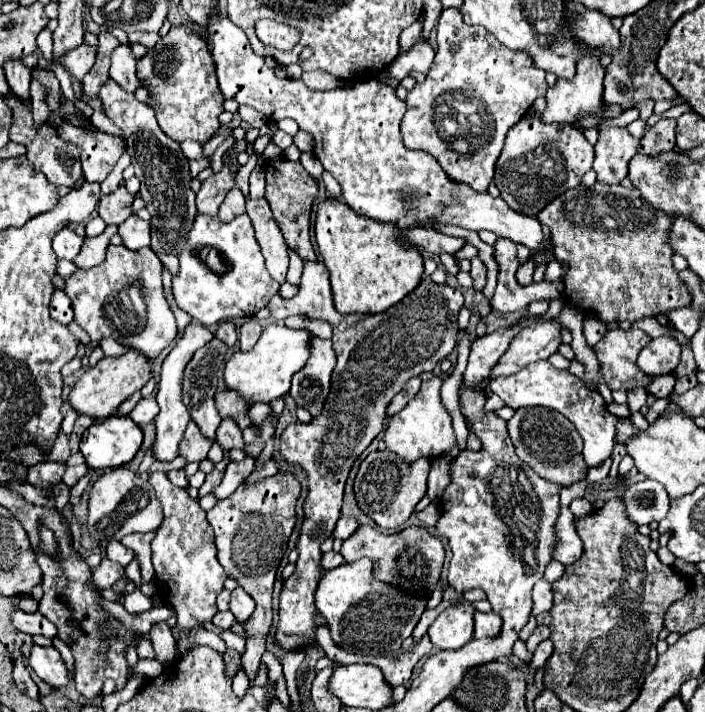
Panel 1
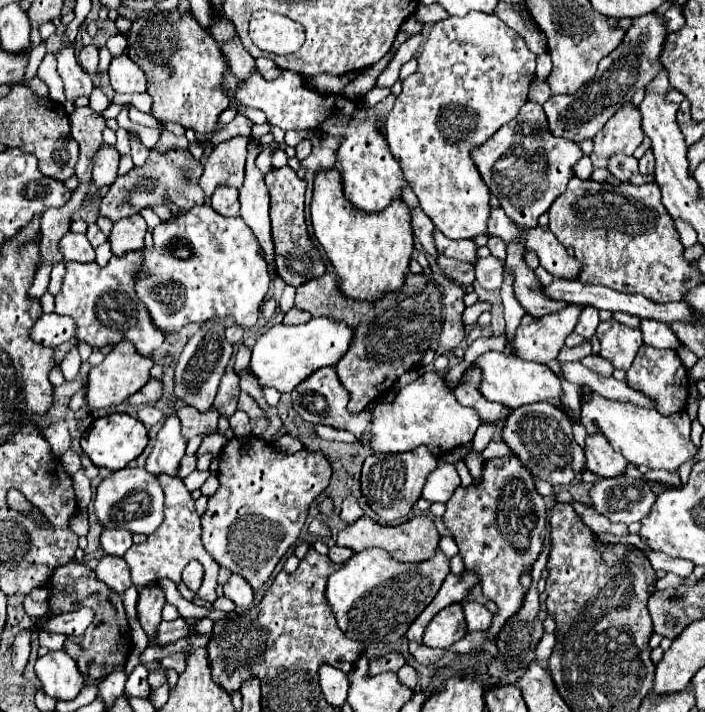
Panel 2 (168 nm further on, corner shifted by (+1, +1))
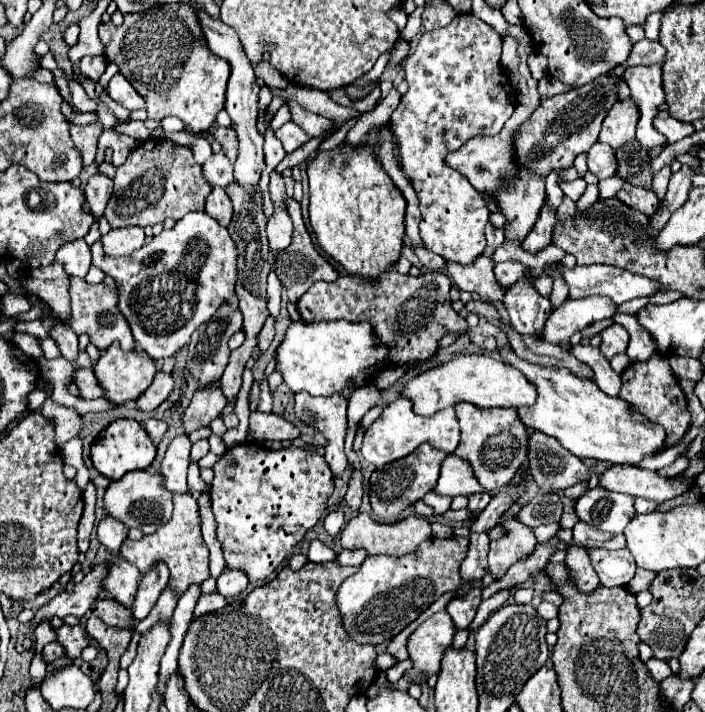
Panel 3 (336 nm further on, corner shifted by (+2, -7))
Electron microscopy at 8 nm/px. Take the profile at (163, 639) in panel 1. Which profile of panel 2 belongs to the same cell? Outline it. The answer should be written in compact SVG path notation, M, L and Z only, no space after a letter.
M150 584L140 590L136 610L138 610L138 620L148 636L156 636L156 628L162 620L160 612L162 612L164 604L166 604L166 598L164 598L164 592L158 584Z

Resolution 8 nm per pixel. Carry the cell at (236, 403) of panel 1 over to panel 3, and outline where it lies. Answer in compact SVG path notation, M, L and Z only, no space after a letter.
M259 410L251 412L249 430L255 442L273 442L273 440L283 442L283 440L295 440L299 436L299 428L295 428L285 418Z

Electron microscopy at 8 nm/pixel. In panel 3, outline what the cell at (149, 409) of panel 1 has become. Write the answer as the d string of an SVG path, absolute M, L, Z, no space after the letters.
M149 418L149 420L145 420L143 428L145 428L145 430L147 430L147 434L151 436L153 444L159 444L159 440L163 438L163 434L167 432L167 424L165 424L163 420L155 420L155 418Z

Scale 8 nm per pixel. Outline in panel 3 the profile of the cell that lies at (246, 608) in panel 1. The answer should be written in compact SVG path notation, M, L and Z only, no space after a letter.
M225 568L225 572L217 578L217 590L221 596L225 596L229 602L235 602L237 598L241 598L241 594L245 592L249 584L247 574L243 574L241 570L231 570Z

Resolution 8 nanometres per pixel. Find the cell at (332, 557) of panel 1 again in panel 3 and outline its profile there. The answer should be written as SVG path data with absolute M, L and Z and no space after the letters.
M341 550L337 554L337 562L339 566L361 566L365 556L367 556L365 550Z

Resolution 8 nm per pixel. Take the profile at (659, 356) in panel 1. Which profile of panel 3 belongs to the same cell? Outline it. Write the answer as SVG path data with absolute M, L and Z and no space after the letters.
M653 354L647 362L633 362L623 374L621 374L621 392L619 396L631 406L635 406L643 416L649 418L649 422L661 424L667 430L667 446L673 446L683 438L683 434L689 428L689 410L687 410L687 398L679 386L679 380L675 378L669 360L661 354Z

